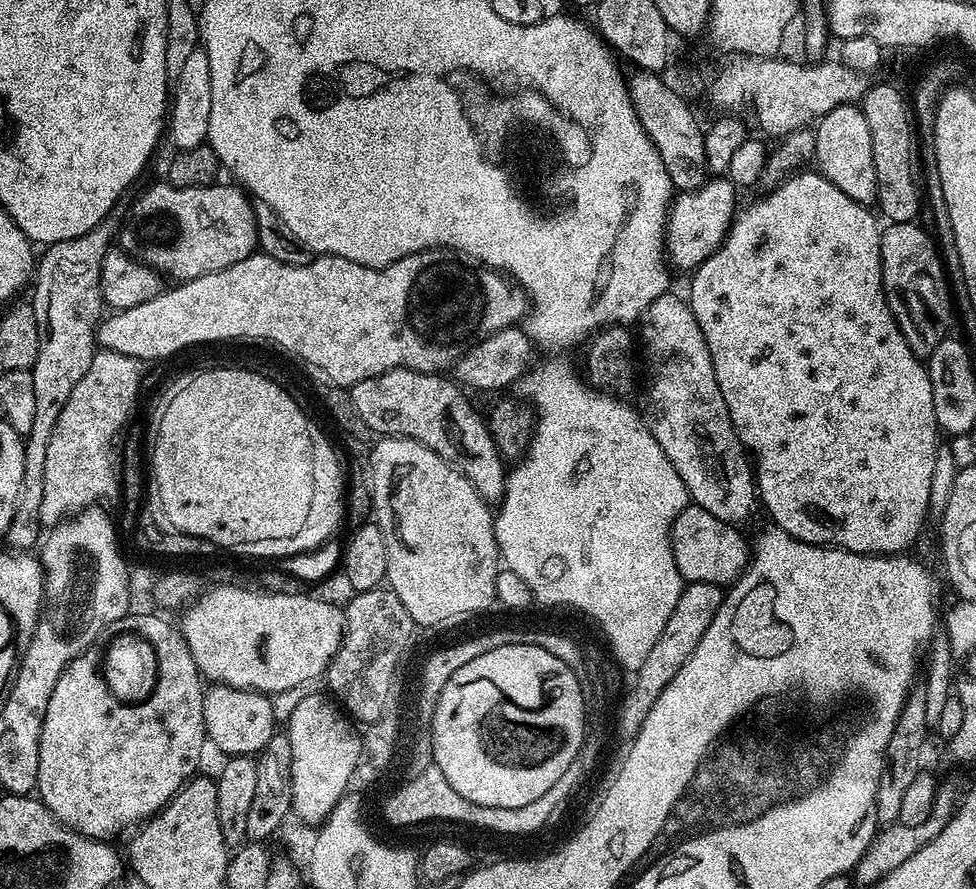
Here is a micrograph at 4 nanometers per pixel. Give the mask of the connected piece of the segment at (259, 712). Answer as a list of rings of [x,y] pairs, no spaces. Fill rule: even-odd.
[[[212,684],[205,691],[202,714],[204,715],[204,734],[209,745],[212,744],[218,751],[224,752],[225,757],[230,756],[251,756],[255,757],[270,742],[272,736],[277,735],[278,721],[271,709],[271,699],[265,693],[251,692],[241,688],[231,688],[225,684]]]

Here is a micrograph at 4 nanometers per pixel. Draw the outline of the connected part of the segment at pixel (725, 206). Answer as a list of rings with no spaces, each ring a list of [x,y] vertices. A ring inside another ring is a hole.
[[[708,178],[700,188],[694,189],[693,192],[681,192],[673,199],[664,226],[666,256],[673,269],[676,267],[695,270],[702,262],[706,262],[706,258],[718,251],[720,243],[732,229],[732,221],[736,219],[736,195],[738,189],[731,180]]]

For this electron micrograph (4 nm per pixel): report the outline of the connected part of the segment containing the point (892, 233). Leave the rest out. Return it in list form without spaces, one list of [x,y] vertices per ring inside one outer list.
[[[889,223],[880,234],[880,257],[882,258],[882,286],[884,297],[890,306],[890,314],[902,330],[906,346],[916,356],[927,358],[949,335],[948,323],[954,316],[954,300],[948,297],[949,277],[938,245],[931,235],[919,228],[919,223]]]

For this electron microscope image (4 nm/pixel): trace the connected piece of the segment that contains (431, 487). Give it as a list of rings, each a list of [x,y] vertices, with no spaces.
[[[383,437],[382,443],[372,444],[370,453],[372,453],[372,457],[368,460],[366,472],[370,477],[374,520],[375,523],[383,527],[388,538],[388,579],[386,584],[394,594],[398,594],[402,606],[406,606],[406,614],[410,614],[413,625],[420,627],[421,624],[424,628],[436,628],[439,624],[452,624],[455,620],[464,620],[467,616],[476,616],[479,612],[486,611],[488,607],[493,607],[496,604],[496,576],[500,573],[502,561],[500,548],[496,545],[494,512],[493,509],[488,509],[491,508],[489,501],[483,500],[478,494],[478,490],[474,490],[472,483],[457,468],[447,464],[438,454],[434,454],[434,450],[415,442],[408,443],[405,437]]]

